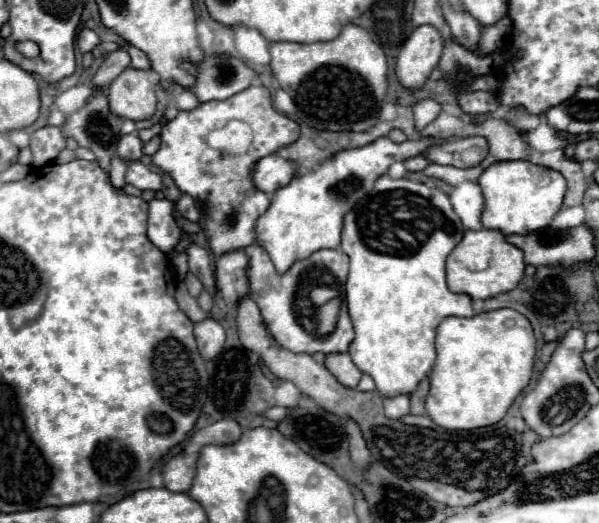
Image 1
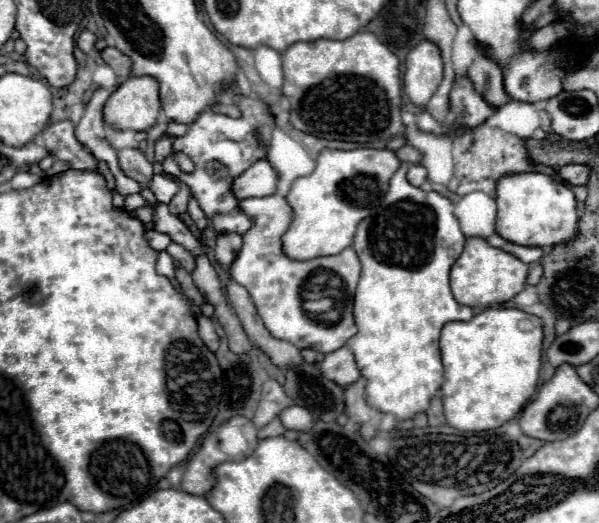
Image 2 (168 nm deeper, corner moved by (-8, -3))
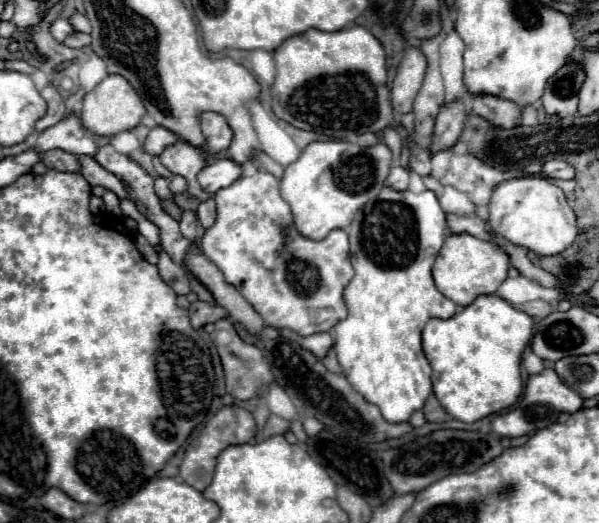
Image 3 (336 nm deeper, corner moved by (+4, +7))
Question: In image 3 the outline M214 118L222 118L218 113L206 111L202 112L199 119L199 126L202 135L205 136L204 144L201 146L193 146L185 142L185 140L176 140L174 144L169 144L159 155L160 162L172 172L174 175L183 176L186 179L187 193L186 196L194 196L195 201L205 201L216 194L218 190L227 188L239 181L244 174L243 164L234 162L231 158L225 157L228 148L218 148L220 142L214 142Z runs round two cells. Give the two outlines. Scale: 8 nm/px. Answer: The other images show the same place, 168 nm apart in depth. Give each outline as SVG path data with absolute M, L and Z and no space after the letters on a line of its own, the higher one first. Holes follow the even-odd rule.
M206 111L202 112L199 119L199 126L202 135L205 136L204 144L193 146L185 140L176 140L174 144L169 144L159 155L160 162L174 175L183 176L186 179L186 196L194 196L195 201L205 201L211 198L211 194L204 190L198 183L200 170L221 158L228 148L218 148L220 142L214 142L214 118L222 118L218 113Z
M221 156L216 161L207 164L198 174L198 183L211 194L216 194L218 190L227 188L239 181L244 174L243 164L234 162L231 158Z

